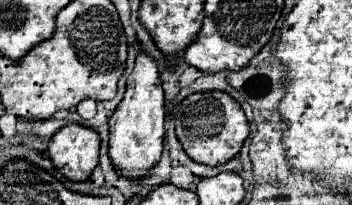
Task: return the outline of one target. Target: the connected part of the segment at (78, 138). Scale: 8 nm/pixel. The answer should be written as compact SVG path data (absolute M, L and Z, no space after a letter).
M68 124L52 136L48 156L64 178L84 182L98 164L98 150L100 136L96 132L78 124Z

